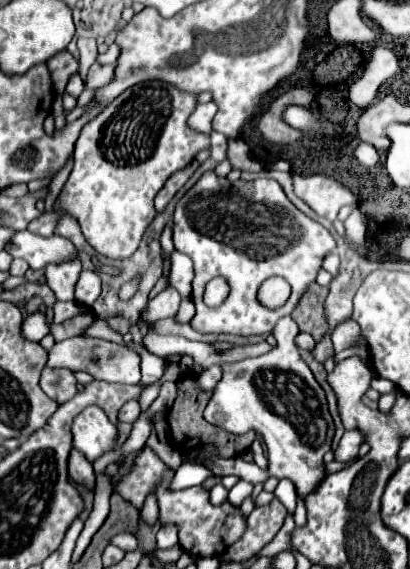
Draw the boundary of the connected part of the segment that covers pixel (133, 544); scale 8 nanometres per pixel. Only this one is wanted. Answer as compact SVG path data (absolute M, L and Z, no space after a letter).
M119 533L111 539L112 545L115 545L126 552L134 551L138 547L138 541L131 533Z

